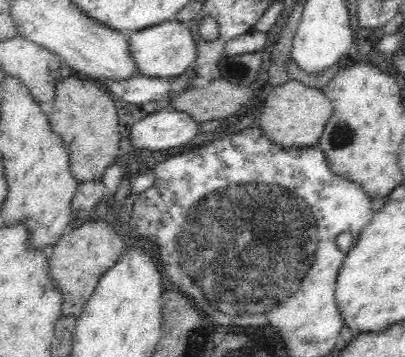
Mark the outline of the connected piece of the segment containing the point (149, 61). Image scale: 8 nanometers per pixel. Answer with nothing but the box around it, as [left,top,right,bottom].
[129,20,197,78]

